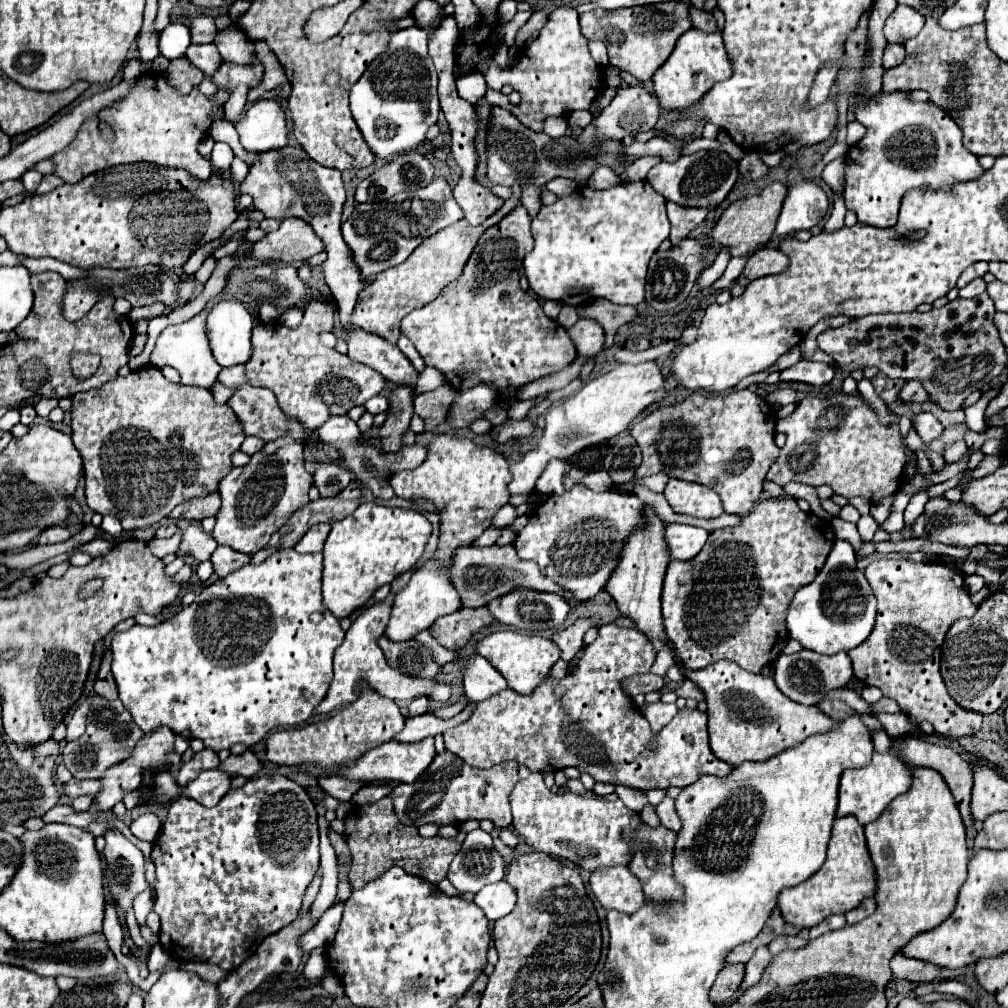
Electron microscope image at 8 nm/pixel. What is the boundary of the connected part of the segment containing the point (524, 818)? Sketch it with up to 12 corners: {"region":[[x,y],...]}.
{"region":[[538,771],[510,793],[512,829],[588,871],[628,865],[620,799],[554,793]]}

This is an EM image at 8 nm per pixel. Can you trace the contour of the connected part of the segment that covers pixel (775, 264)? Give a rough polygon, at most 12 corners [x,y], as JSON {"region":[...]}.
{"region":[[764,247],[748,259],[738,283],[782,273],[790,263],[780,249]]}

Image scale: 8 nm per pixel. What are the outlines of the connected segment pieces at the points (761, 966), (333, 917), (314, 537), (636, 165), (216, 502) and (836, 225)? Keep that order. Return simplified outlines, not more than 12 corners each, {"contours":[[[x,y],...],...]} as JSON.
{"contours":[[[758,947],[744,965],[744,983],[746,991],[760,981],[762,971],[772,959],[768,947]],[[344,903],[320,917],[316,927],[298,939],[304,955],[334,939]],[[330,525],[314,527],[298,541],[300,553],[322,551]],[[652,155],[636,159],[628,171],[626,179],[646,179],[652,165],[660,163],[660,157]],[[220,493],[188,499],[172,519],[204,519],[220,509]],[[834,197],[832,213],[824,225],[826,233],[844,227],[844,199]]]}

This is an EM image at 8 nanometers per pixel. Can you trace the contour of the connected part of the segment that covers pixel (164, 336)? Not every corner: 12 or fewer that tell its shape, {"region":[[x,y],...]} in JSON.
{"region":[[206,311],[168,325],[152,363],[168,363],[182,385],[210,389],[222,367],[212,357]]}

